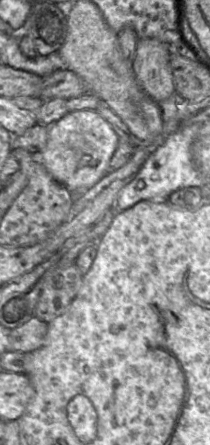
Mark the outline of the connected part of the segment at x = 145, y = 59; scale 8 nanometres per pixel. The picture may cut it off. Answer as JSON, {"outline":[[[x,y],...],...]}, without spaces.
{"outline":[[[155,38],[138,39],[132,70],[142,90],[157,103],[175,92],[170,54],[167,42]]]}

